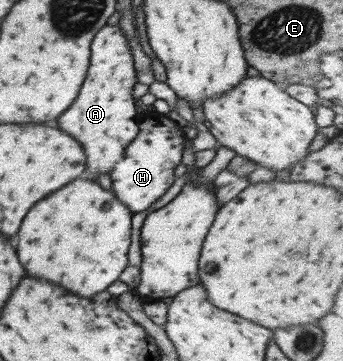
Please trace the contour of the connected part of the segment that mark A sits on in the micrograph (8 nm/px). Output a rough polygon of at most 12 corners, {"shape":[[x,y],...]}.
{"shape":[[118,25],[90,43],[90,67],[58,127],[90,175],[108,175],[141,123],[136,71]]}

